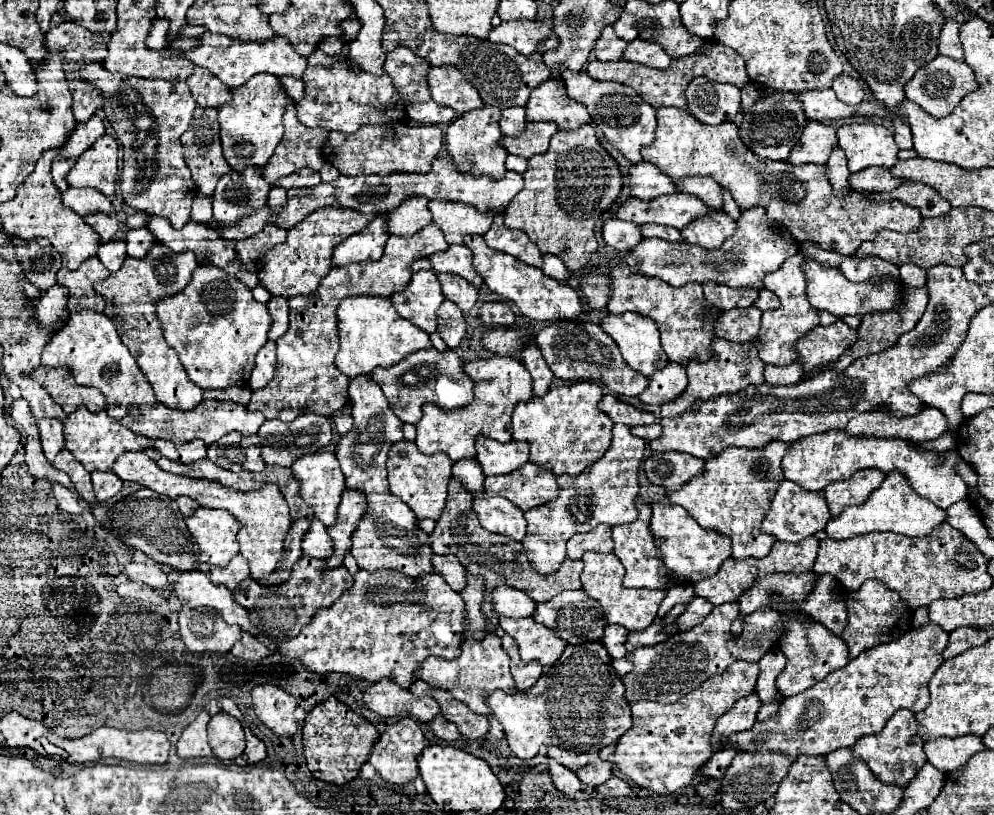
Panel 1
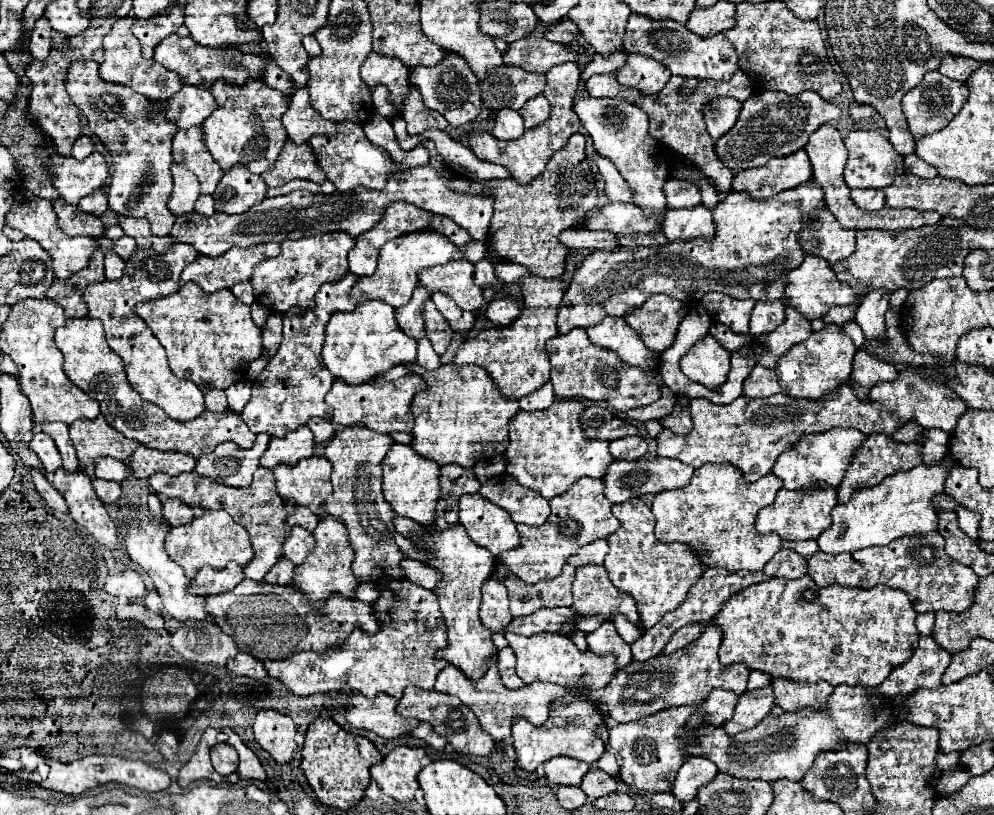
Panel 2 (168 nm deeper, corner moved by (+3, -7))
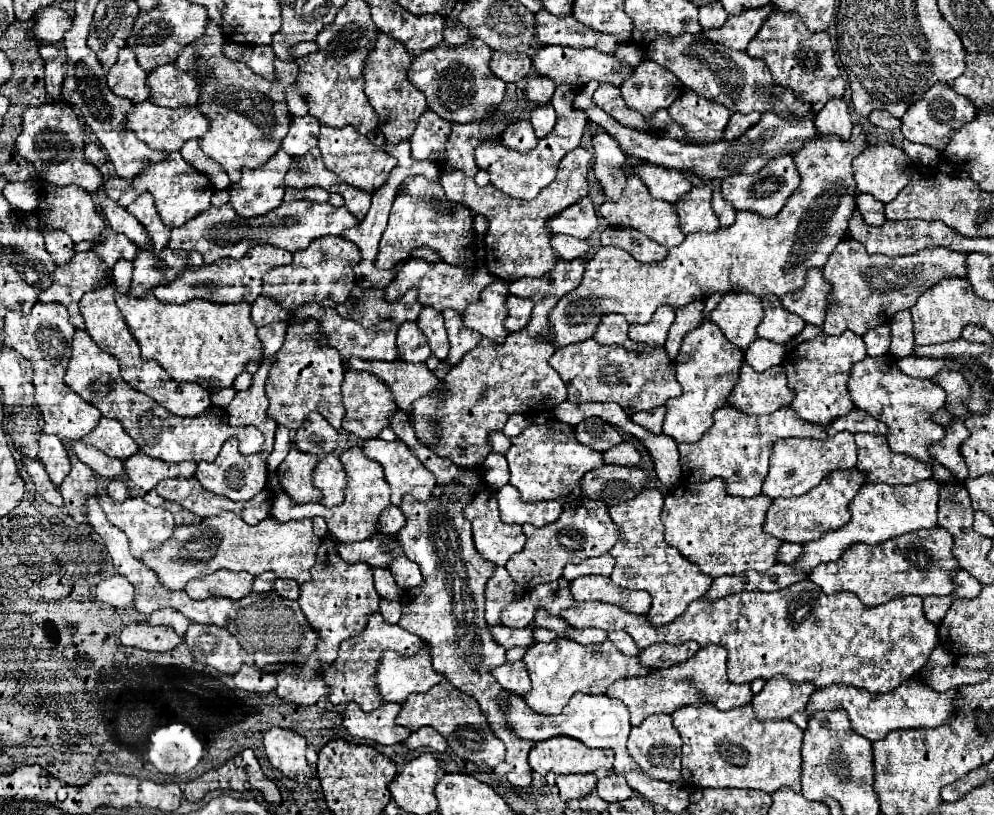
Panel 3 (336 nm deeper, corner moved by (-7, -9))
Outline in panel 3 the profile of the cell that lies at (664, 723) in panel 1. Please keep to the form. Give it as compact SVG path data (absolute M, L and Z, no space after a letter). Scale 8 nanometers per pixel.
M651 715L643 725L633 727L629 741L629 755L643 769L645 775L661 781L679 781L681 777L681 751L679 751L679 733L673 727L671 715Z

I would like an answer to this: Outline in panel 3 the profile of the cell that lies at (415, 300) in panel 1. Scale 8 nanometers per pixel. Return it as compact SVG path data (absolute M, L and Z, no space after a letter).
M403 323L397 331L397 353L401 361L421 363L431 357L431 349L427 347L427 339L423 339L419 327L415 323Z

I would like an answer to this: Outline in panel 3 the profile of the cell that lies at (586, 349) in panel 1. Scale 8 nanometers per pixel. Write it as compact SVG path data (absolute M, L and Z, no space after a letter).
M587 339L557 349L551 355L549 365L567 385L571 403L613 401L619 403L627 415L633 415L633 411L649 411L665 405L667 399L681 395L681 387L675 379L675 367L667 357L665 347L647 345L643 351L629 351L619 345L605 347L593 339Z

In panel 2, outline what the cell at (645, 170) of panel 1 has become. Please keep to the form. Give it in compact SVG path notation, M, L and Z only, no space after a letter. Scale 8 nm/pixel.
M597 157L597 165L599 165L599 173L605 181L605 193L607 193L609 201L631 203L633 191L629 189L625 177L621 177L621 173L615 169L615 165L605 157Z

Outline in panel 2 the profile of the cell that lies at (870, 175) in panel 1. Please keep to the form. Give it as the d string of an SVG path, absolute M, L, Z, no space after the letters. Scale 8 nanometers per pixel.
M851 189L851 199L867 211L877 211L885 205L885 191L883 189Z

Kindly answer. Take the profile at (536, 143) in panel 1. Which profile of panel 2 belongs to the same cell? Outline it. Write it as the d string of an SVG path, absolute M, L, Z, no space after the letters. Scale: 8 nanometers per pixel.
M567 61L563 65L555 65L553 69L549 69L547 73L547 85L545 85L545 97L551 103L551 117L549 121L533 127L533 129L525 129L521 139L513 139L513 141L499 141L489 133L477 131L469 137L471 141L471 151L481 159L481 161L489 161L489 163L499 163L505 165L511 173L513 179L517 179L519 183L529 183L531 177L537 177L543 173L547 161L551 159L551 155L555 151L559 151L561 147L565 147L565 143L569 141L569 137L573 133L579 131L581 121L575 115L575 111L571 109L573 101L575 101L575 93L579 87L579 77L581 77L581 67L575 61Z

